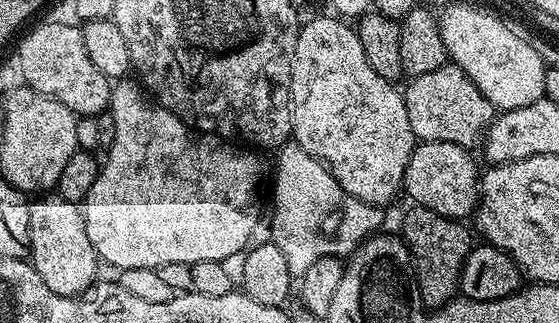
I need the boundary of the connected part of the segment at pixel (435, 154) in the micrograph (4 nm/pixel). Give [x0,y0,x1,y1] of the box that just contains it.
[403,140,482,221]

